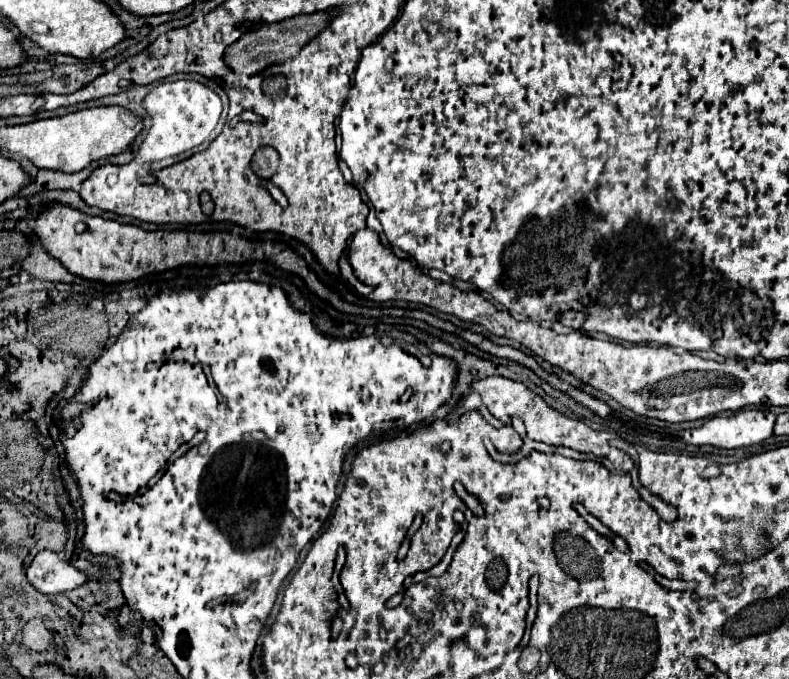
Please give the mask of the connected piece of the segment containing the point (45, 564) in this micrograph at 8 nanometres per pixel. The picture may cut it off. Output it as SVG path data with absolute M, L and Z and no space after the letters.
M40 551L28 567L28 581L40 593L64 593L82 585L84 575L62 561L54 551Z

